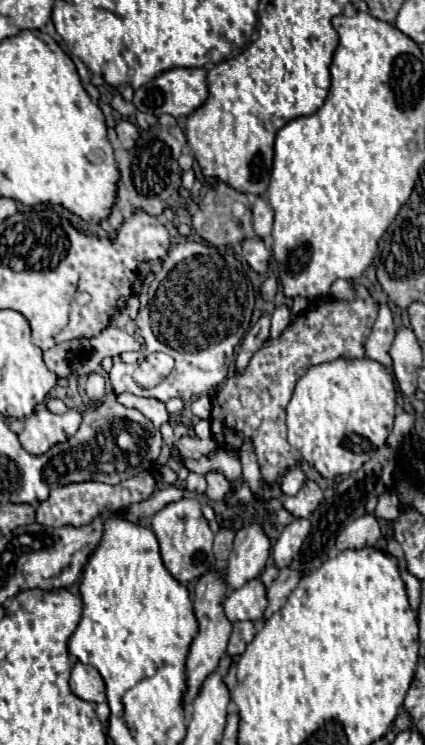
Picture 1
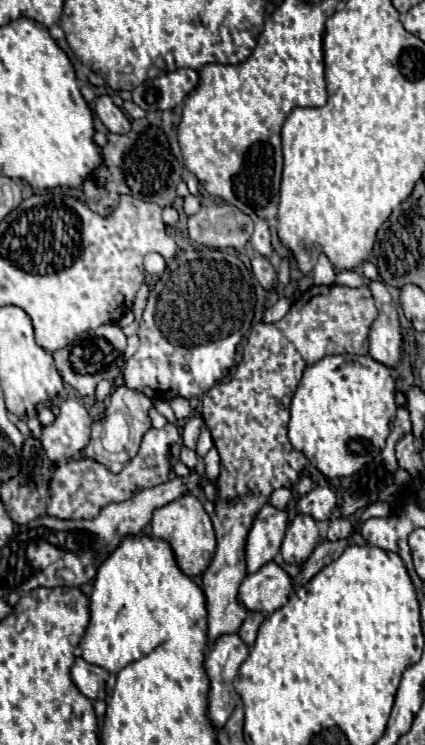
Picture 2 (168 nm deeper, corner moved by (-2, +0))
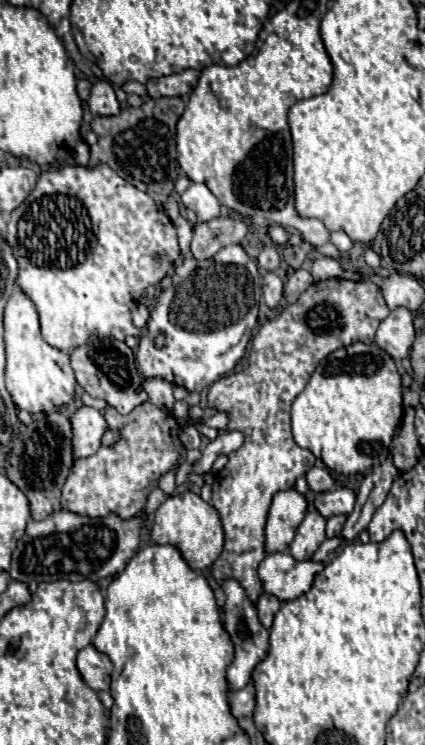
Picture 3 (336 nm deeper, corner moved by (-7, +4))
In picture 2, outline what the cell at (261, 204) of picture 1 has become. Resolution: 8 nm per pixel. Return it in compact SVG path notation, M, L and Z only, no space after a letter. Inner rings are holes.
M259 218L259 220L255 222L255 232L253 232L253 236L251 236L251 244L253 244L253 248L255 248L261 256L265 256L265 258L269 258L269 256L273 254L269 224L267 224L265 218Z

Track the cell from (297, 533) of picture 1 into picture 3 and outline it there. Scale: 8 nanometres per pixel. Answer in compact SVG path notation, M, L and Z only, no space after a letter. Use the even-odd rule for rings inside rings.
M310 510L296 530L296 538L290 544L290 554L296 560L312 558L312 554L318 550L318 546L326 540L324 526L326 526L326 518L320 512Z

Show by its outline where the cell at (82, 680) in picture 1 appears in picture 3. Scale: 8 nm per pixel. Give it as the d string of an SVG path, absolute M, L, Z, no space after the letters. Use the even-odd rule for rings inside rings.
M92 644L78 652L78 670L84 678L84 682L92 690L110 690L110 674L112 674L112 662L106 654L98 652Z

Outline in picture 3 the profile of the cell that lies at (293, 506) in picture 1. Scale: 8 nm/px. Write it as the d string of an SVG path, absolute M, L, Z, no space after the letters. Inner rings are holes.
M342 486L330 492L320 492L314 498L314 506L324 518L336 514L350 514L354 510L354 502L356 502L356 494L350 488L342 488Z

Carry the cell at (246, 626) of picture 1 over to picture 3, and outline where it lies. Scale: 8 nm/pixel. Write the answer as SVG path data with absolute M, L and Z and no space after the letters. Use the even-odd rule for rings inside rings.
M262 594L260 598L258 598L258 616L260 616L260 622L266 626L266 628L270 628L270 624L272 624L272 620L274 620L274 614L278 612L278 608L280 608L280 600L276 598L276 596L272 596L272 594Z

